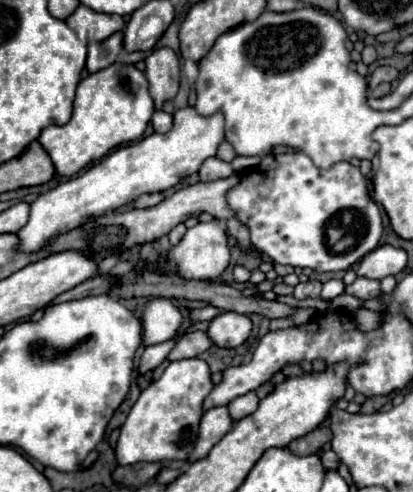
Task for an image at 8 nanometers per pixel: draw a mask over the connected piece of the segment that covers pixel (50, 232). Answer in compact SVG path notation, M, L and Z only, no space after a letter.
M190 106L174 112L174 126L170 132L152 134L148 138L142 138L140 142L120 146L98 164L88 168L82 176L76 176L40 194L32 202L30 220L16 232L20 234L20 250L28 250L28 254L32 254L32 250L40 250L40 246L44 246L48 238L56 238L56 234L72 230L72 226L80 226L80 222L88 222L88 218L98 218L100 214L114 212L134 202L140 194L164 192L176 186L182 178L198 172L206 158L216 156L222 140L224 118L220 112L210 118L200 116Z

